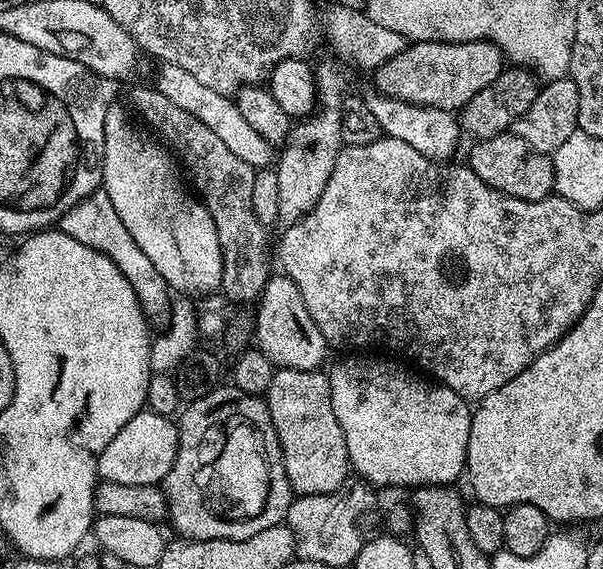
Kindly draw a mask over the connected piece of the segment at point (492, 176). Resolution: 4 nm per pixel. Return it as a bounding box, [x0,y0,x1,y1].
[465,133,555,203]

